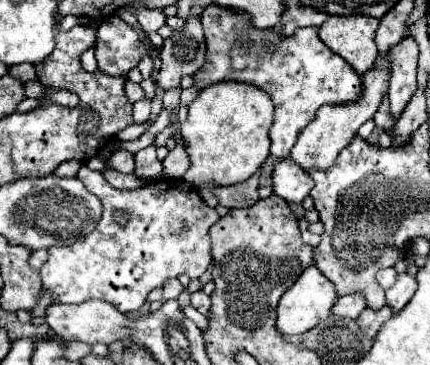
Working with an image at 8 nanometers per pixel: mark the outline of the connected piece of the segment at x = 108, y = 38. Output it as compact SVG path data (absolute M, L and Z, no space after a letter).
M116 16L102 22L96 32L98 70L108 76L126 76L146 54L146 46L138 34Z

